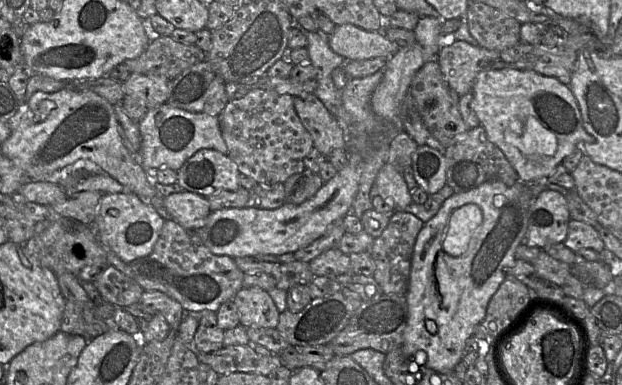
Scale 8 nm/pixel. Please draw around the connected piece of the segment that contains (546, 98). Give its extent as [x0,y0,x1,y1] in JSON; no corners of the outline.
[472,69,595,183]

